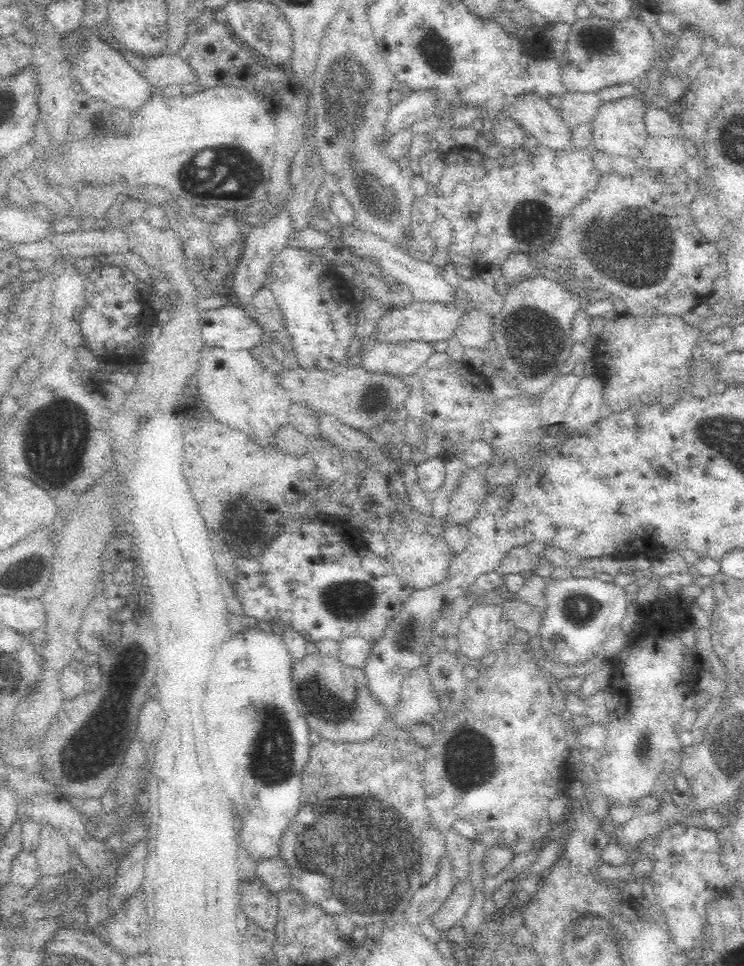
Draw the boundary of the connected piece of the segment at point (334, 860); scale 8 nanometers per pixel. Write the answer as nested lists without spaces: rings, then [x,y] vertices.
[[[391,714],[380,723],[371,737],[358,742],[339,742],[321,738],[313,738],[308,756],[303,766],[300,784],[301,795],[299,796],[298,812],[292,817],[279,840],[277,857],[287,867],[288,884],[286,889],[295,892],[301,902],[308,906],[319,908],[324,912],[333,915],[341,923],[354,914],[374,914],[380,916],[380,922],[384,923],[389,919],[396,919],[407,911],[415,892],[422,886],[417,876],[420,860],[421,834],[426,828],[426,814],[424,808],[424,793],[421,787],[423,779],[423,767],[425,760],[425,744],[423,736],[407,731],[396,725]]]

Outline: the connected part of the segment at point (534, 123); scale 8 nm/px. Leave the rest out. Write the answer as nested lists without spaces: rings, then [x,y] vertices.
[[[524,96],[508,114],[518,120],[532,134],[533,144],[551,149],[570,149],[574,140],[573,130],[566,128],[557,105],[539,96]]]

